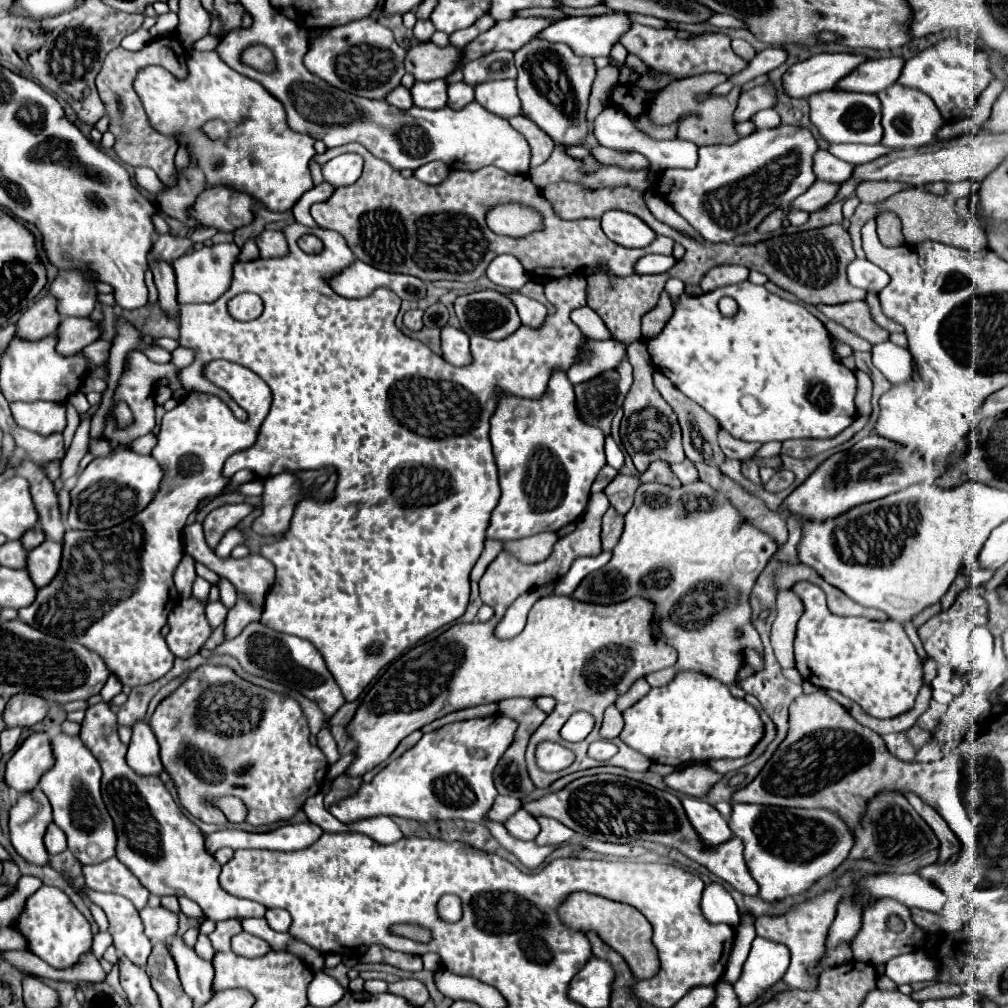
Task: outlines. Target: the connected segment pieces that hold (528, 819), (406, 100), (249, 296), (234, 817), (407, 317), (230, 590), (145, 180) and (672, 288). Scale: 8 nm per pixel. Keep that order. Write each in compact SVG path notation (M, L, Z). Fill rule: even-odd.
M518 809L508 821L506 829L512 837L522 839L522 841L532 841L540 833L540 823L536 821L534 815L530 815L526 809Z
M402 85L396 87L396 91L388 93L386 101L392 103L392 105L396 105L396 107L400 107L402 111L414 105L414 103L412 103L412 95L410 95L410 89L406 89L406 87L402 87Z
M240 293L228 301L228 311L238 321L252 321L262 313L262 301L254 293Z
M236 797L218 799L218 807L224 811L224 815L229 822L240 823L240 821L246 821L246 809L244 809L242 801L238 801Z
M412 309L412 311L406 311L404 313L404 325L408 327L408 329L412 329L412 331L420 331L422 329L422 315L424 315L424 311L422 309Z
M220 577L218 583L216 583L216 587L220 589L220 599L222 599L222 603L224 603L226 607L232 607L232 605L236 603L236 589L234 589L234 585L232 585L228 579Z
M138 167L138 169L134 169L134 177L136 177L136 183L142 187L142 189L146 189L146 191L150 191L150 193L158 193L158 189L162 189L162 183L158 181L158 175L152 171L152 169L148 169L148 167Z
M670 278L665 284L665 289L671 297L673 306L675 306L680 295L684 292L684 283L677 278Z

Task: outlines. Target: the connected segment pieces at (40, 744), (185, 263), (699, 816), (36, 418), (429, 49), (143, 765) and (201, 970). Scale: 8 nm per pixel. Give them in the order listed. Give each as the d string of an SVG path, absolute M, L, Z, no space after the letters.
M44 731L28 735L6 763L6 783L18 793L32 791L38 785L42 773L54 765L54 753L50 737Z
M220 243L220 245L202 247L200 251L192 251L188 255L178 257L172 263L176 273L176 285L178 285L178 305L216 301L230 287L232 267L238 261L238 255L240 255L240 249L234 243Z
M684 797L682 803L704 847L718 847L732 839L732 831L728 827L726 817L722 817L710 803L696 797Z
M14 401L10 403L10 411L18 427L36 431L40 435L50 435L52 431L64 431L66 427L66 409L62 403Z
M426 41L408 49L406 71L412 73L416 81L434 81L440 77L448 77L456 69L456 65L462 63L462 59L462 49L454 45L438 47L432 41Z
M138 721L132 727L132 741L128 745L128 753L126 753L126 763L142 777L148 775L160 775L162 763L158 757L158 743L156 737L152 735L152 729L148 725L148 721Z
M180 935L168 941L168 953L172 955L184 991L194 999L194 1005L204 1005L212 997L214 967L210 961L202 959L192 947L184 943Z

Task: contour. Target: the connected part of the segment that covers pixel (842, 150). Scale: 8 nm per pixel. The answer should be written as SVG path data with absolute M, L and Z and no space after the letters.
M832 145L830 153L848 161L848 163L870 163L872 159L880 159L896 149L892 147L882 147L882 145Z

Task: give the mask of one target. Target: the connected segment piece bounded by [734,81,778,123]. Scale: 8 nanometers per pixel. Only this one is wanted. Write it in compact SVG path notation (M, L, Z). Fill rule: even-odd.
M770 81L764 85L756 85L750 91L744 91L738 99L738 107L734 111L734 119L740 121L750 121L750 117L762 109L770 109L778 103L776 99L776 89Z

